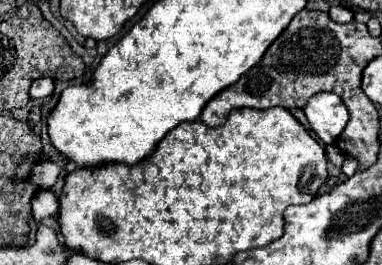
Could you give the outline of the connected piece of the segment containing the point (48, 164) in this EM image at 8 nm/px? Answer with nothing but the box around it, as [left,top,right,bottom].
[30,161,60,189]

